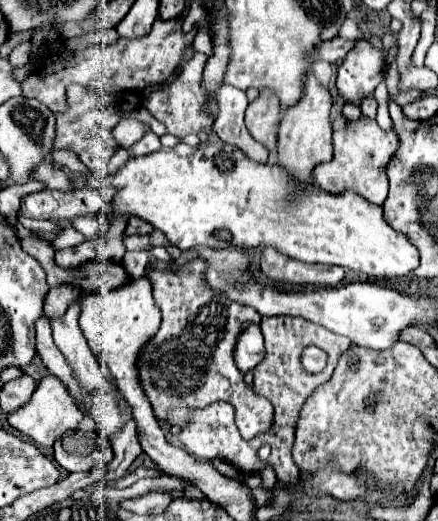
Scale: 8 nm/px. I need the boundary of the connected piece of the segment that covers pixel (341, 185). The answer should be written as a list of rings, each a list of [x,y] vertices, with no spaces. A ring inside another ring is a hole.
[[[338,115],[334,119],[334,159],[332,163],[320,163],[312,171],[312,179],[318,187],[330,193],[342,193],[346,189],[356,191],[370,203],[382,205],[388,195],[388,177],[386,165],[394,151],[398,149],[398,135],[394,129],[384,131],[374,119],[344,119]]]

